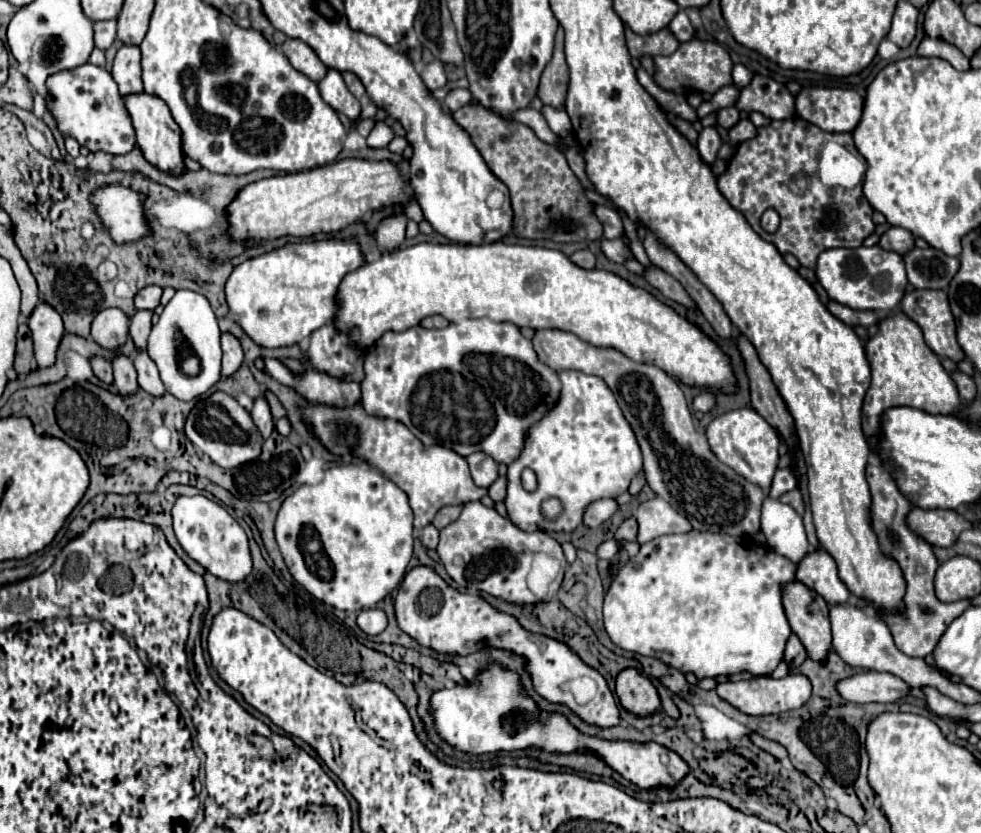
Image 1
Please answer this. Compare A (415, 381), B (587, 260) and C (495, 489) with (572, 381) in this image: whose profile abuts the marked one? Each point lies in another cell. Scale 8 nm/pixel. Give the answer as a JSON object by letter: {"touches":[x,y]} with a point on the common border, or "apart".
{"A":{"touches":[541,419]},"B":"apart","C":{"touches":[506,488]}}

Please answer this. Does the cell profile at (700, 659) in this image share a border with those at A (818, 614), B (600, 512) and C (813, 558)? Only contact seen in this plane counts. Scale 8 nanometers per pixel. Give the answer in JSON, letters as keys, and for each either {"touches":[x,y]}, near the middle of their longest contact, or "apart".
{"A":{"touches":[782,604]},"B":"apart","C":{"touches":[794,572]}}

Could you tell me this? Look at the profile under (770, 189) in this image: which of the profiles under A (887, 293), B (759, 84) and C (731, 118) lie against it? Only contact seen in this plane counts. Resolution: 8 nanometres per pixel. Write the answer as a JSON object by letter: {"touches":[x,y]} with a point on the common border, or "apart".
{"A":{"touches":[835,248]},"B":{"touches":[783,119]},"C":"apart"}

